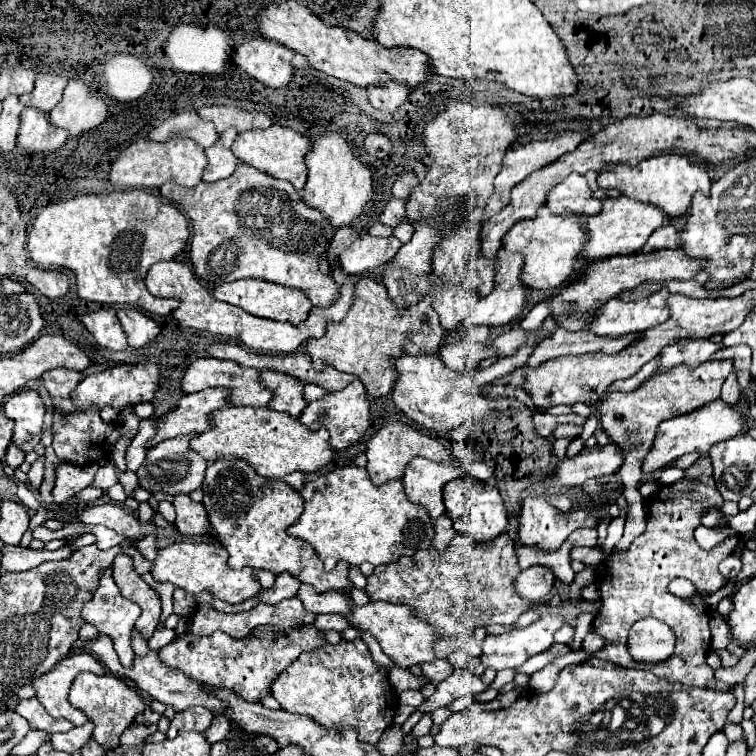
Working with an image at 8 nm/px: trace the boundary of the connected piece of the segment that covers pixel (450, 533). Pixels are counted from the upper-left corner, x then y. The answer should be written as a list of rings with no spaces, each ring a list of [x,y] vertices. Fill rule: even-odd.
[[[441,515],[441,517],[435,521],[435,539],[433,539],[433,547],[435,547],[437,551],[445,551],[453,537],[455,537],[453,521],[451,521],[447,515]]]

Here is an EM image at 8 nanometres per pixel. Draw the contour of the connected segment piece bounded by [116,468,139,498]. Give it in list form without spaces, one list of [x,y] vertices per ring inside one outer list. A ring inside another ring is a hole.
[[[118,468],[116,469],[118,481],[123,485],[124,491],[127,498],[133,497],[133,491],[138,486],[139,480],[136,473],[129,470],[121,472]]]

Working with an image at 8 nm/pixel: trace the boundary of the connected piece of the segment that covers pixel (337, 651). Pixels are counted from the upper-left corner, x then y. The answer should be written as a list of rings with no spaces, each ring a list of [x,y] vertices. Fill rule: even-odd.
[[[361,639],[355,641],[343,641],[339,645],[325,645],[323,649],[303,653],[297,661],[291,663],[271,685],[271,695],[279,701],[281,709],[291,713],[309,715],[315,721],[319,721],[325,727],[335,729],[355,729],[359,733],[359,739],[371,745],[377,745],[383,731],[393,723],[395,709],[397,709],[397,693],[389,685],[389,673],[387,669],[379,667],[367,649],[367,645]]]

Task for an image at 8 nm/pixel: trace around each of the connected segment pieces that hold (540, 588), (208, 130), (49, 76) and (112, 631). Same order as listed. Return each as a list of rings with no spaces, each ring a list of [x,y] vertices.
[[[535,565],[535,567],[529,567],[517,575],[515,591],[523,599],[537,603],[551,591],[553,581],[555,581],[555,575],[548,567]]]
[[[179,111],[179,113],[173,113],[159,127],[155,127],[149,133],[149,137],[153,141],[167,141],[171,133],[179,133],[183,137],[191,137],[203,149],[211,147],[219,139],[217,131],[213,131],[213,123],[201,119],[201,115],[197,111]]]
[[[41,73],[37,75],[35,89],[29,95],[21,95],[19,101],[23,101],[23,105],[31,105],[49,113],[61,101],[67,81],[69,77],[61,73]]]
[[[107,567],[103,571],[103,575],[99,577],[99,585],[93,591],[93,599],[85,603],[81,617],[87,623],[93,623],[101,633],[109,635],[113,639],[113,643],[115,643],[115,651],[119,655],[119,661],[125,667],[131,667],[131,661],[133,661],[133,655],[135,655],[133,649],[131,649],[131,631],[135,627],[135,621],[137,621],[139,613],[141,613],[141,609],[137,607],[137,603],[129,603],[129,599],[125,599],[121,595],[117,583],[113,583],[113,571],[111,571],[111,567]]]

